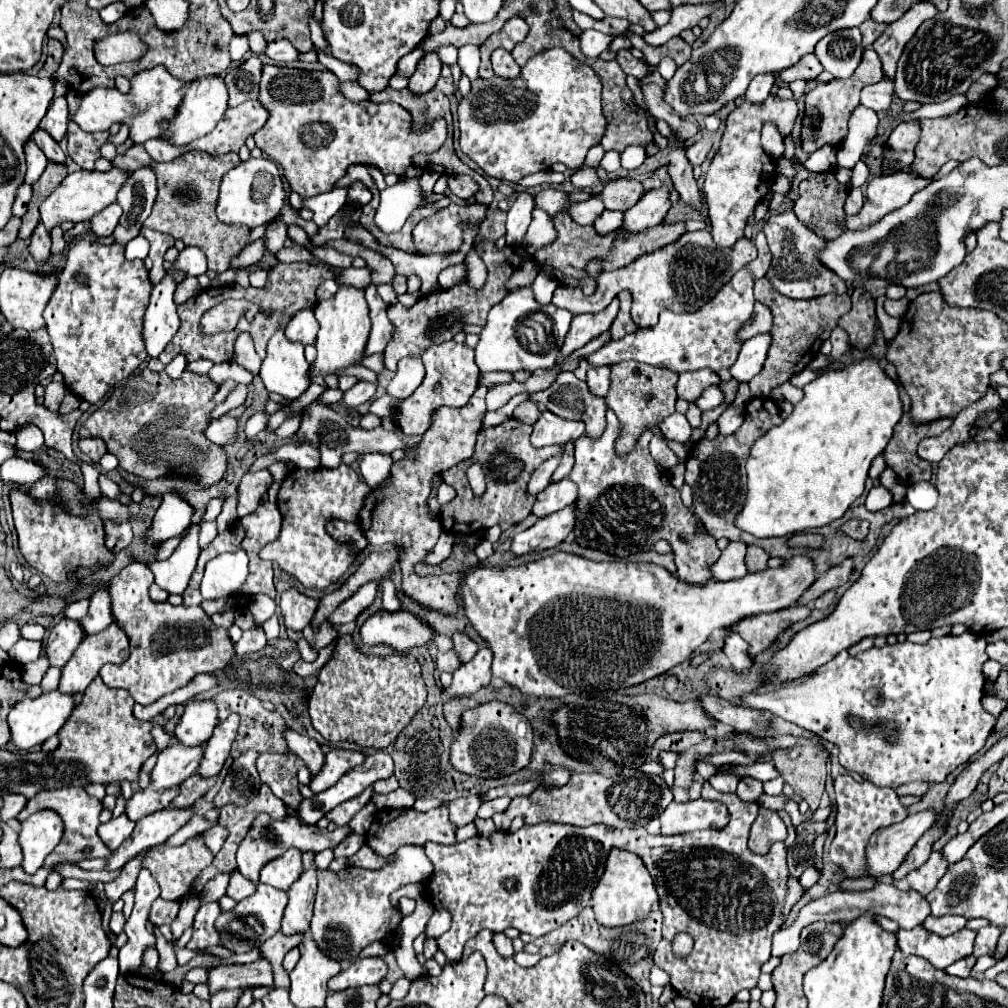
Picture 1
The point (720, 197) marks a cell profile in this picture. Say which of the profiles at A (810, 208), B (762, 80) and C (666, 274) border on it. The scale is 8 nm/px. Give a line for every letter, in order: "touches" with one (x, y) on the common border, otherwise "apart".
A: apart
B: touches (761, 102)
C: touches (722, 245)

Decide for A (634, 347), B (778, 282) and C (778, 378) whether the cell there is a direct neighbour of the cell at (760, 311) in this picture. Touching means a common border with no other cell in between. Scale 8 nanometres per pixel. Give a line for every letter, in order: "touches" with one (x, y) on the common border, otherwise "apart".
A: touches (747, 322)
B: apart
C: touches (769, 309)

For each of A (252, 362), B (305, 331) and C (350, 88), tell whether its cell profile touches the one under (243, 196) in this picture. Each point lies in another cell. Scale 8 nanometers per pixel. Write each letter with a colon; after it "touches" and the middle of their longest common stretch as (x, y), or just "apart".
A: apart
B: apart
C: apart

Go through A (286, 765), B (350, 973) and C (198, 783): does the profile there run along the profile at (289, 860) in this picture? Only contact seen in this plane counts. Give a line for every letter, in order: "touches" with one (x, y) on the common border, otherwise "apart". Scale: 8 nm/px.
A: apart
B: apart
C: apart

